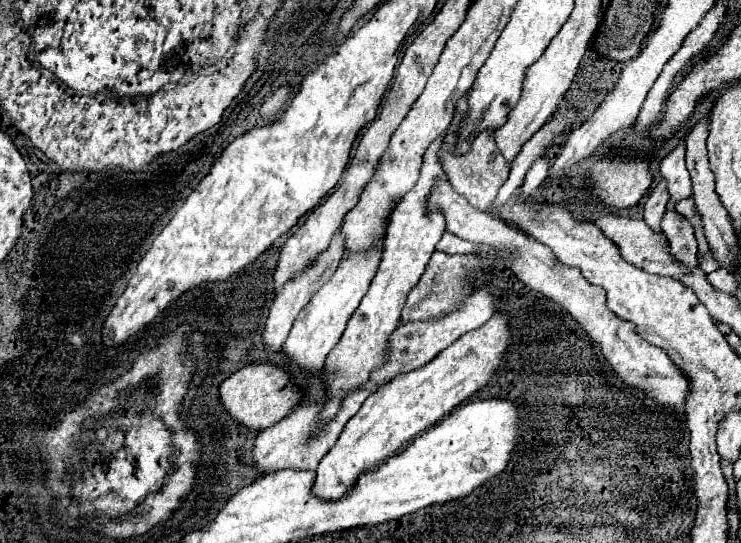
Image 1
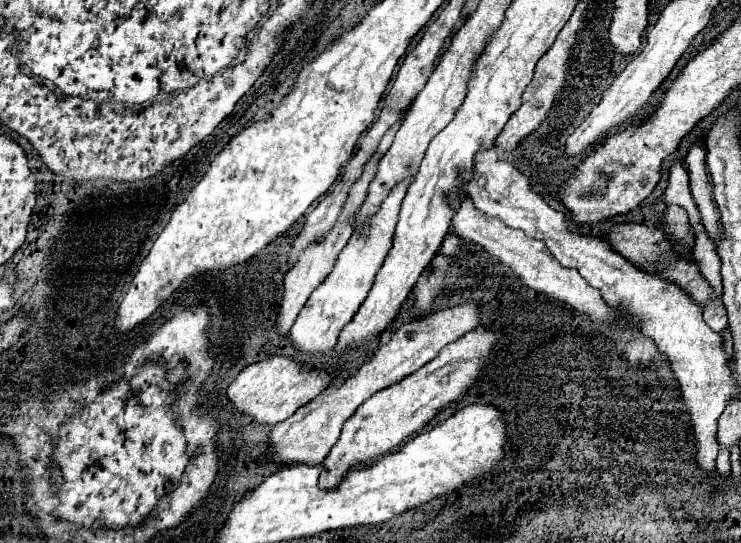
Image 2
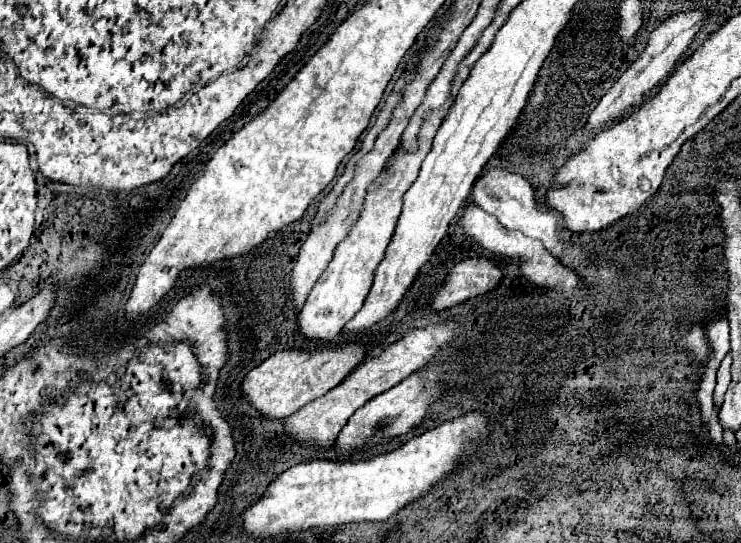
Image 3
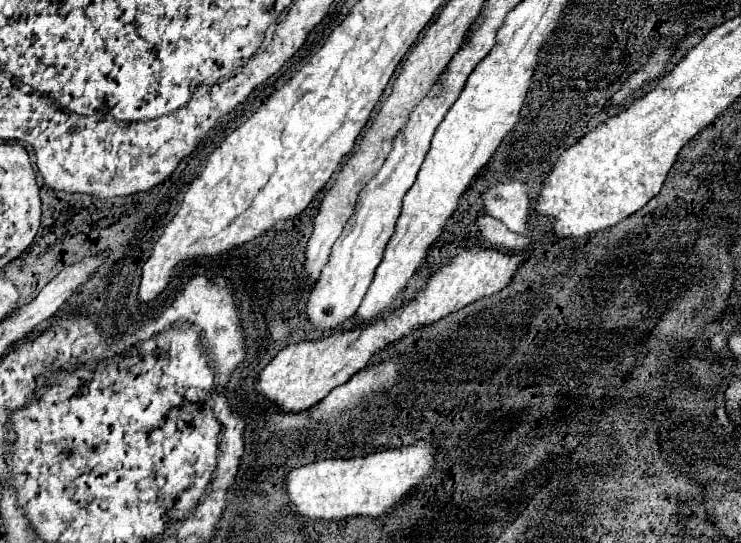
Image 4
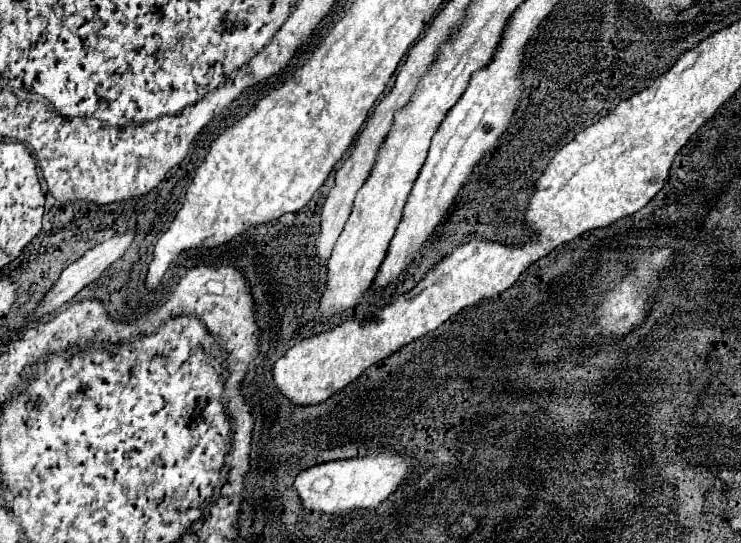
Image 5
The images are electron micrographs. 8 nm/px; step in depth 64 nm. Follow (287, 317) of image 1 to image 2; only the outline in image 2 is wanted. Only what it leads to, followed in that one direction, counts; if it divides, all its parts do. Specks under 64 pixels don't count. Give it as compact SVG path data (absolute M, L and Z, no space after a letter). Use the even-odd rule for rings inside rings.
M400 116L400 120L394 124L392 130L388 130L384 134L384 140L380 140L380 148L376 150L376 156L364 166L362 176L356 180L356 184L352 184L352 192L348 192L348 204L344 204L344 212L340 214L340 220L336 220L336 228L332 228L332 232L328 232L328 236L324 236L324 244L312 244L312 248L306 248L300 254L300 260L296 262L296 266L292 266L284 278L284 298L280 304L280 312L278 312L278 320L276 320L276 332L286 336L288 330L292 328L296 316L300 314L300 310L304 308L308 296L312 294L312 290L328 276L328 272L334 268L334 262L340 254L340 250L344 248L344 244L348 242L348 236L352 236L352 212L356 212L356 208L360 208L360 200L364 200L364 192L368 192L368 184L372 182L372 176L376 176L376 164L378 158L382 156L382 152L388 152L388 148L392 146L392 136L396 136L396 128L400 128L404 116Z

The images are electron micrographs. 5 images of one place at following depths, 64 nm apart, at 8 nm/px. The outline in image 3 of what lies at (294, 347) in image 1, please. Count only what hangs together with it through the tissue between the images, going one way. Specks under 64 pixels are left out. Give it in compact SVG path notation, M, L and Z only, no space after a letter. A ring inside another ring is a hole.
M446 108L428 112L428 116L424 118L424 128L420 130L420 148L416 148L416 152L408 152L408 156L400 156L400 160L392 160L392 172L382 170L382 174L368 186L362 212L356 224L352 226L352 232L348 232L348 236L336 246L336 252L328 268L324 270L320 280L314 284L310 296L304 302L304 308L298 318L302 336L316 338L316 340L332 340L338 336L344 324L362 308L368 296L368 288L372 286L374 270L380 264L386 252L386 246L390 244L392 232L396 228L396 220L402 210L402 196L414 184L418 176L418 168L424 156L430 152L432 138L436 136L436 130L444 120L446 112L448 112Z

